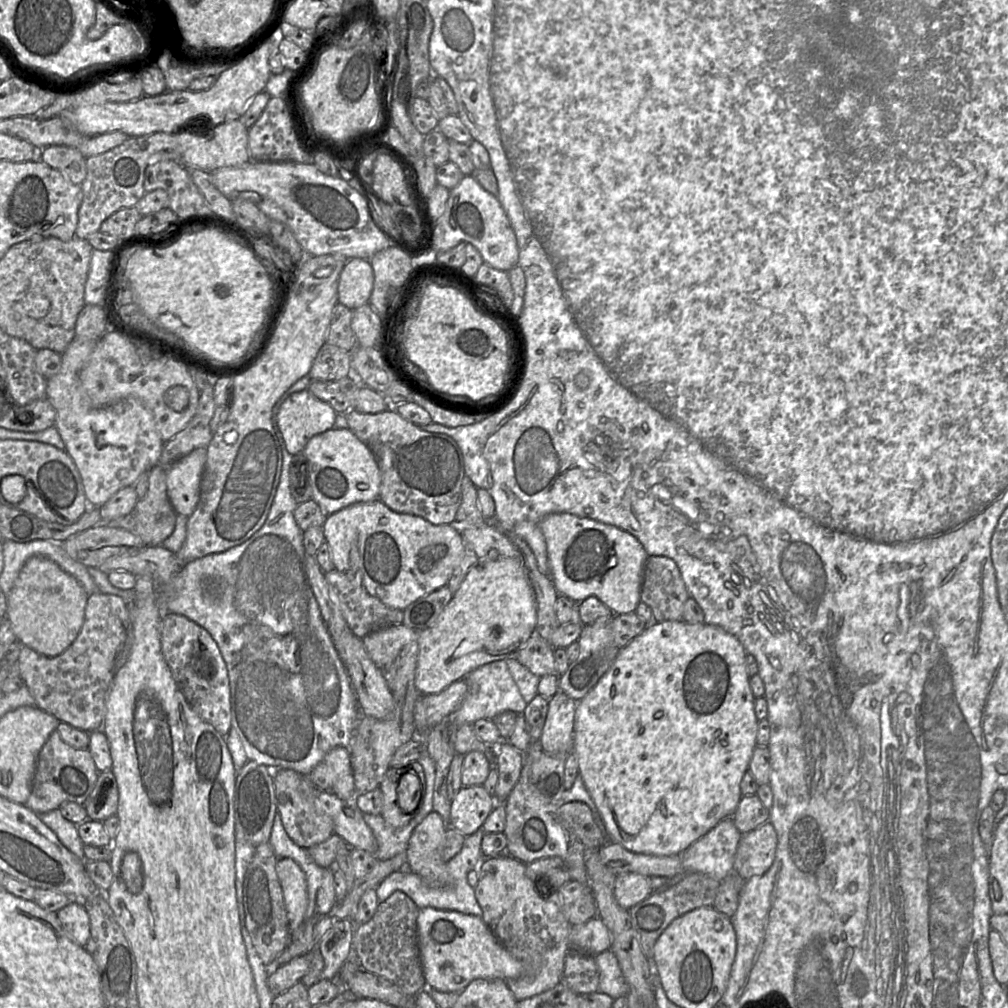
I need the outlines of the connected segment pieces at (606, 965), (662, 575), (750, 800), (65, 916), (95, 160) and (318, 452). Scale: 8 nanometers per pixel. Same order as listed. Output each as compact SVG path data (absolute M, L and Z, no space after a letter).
M607 950L594 956L599 972L599 990L611 996L614 1000L627 996L630 991L618 959L613 951Z
M649 556L640 599L652 609L653 621L682 620L688 598L690 595L676 562L665 556Z
M756 794L742 796L732 820L741 834L746 834L769 820L770 811L761 803Z
M71 901L56 915L66 934L77 944L85 946L90 937L90 918L81 902Z
M157 132L141 137L129 137L121 145L100 155L86 158L87 175L81 184L82 202L78 210L75 236L87 239L99 231L101 224L123 208L134 207L145 195L146 168L163 160L180 161L177 133Z
M332 428L312 437L302 454L308 462L308 474L314 500L325 515L331 515L355 503L379 499L381 473L371 450L349 428Z

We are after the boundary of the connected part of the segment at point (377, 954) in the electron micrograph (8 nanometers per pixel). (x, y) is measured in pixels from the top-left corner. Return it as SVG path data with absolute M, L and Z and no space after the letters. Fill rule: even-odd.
M394 892L379 904L370 921L355 928L352 939L362 969L387 979L409 997L416 997L426 988L418 940L419 911L408 896Z

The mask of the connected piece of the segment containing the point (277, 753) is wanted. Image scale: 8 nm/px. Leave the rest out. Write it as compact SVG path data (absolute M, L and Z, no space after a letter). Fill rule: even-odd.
M308 375L300 378L285 391L272 409L271 421L282 451L282 466L276 494L263 526L240 545L229 548L223 552L208 554L185 564L170 582L162 588L164 612L180 614L189 620L192 620L206 629L217 643L228 671L231 702L231 728L235 729L237 732L248 760L253 760L259 764L268 766L268 768L271 769L292 769L302 776L308 776L312 769L324 760L326 754L331 749L337 746L349 748L352 736L354 735L362 717L349 675L335 649L333 640L322 618L319 605L309 582L305 565L306 552L303 545L303 531L299 528L294 519L294 510L298 506L298 503L293 498L290 488L290 464L292 455L287 451L282 433L278 426L278 411L282 403L291 394L307 389L310 381L311 379ZM205 578L219 579L223 582L225 585L225 592L221 598L209 598L203 592L202 582Z

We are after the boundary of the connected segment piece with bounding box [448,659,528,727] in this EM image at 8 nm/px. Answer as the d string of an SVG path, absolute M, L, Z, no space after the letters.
M507 659L487 663L465 676L464 680L467 685L466 696L461 706L448 717L454 727L460 727L463 724L473 725L479 719L492 720L504 711L513 711L517 714L523 714L528 703L526 703L522 697L508 669L506 660Z

